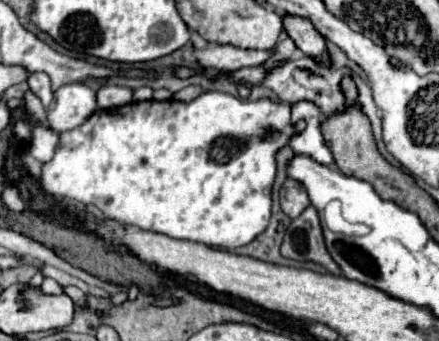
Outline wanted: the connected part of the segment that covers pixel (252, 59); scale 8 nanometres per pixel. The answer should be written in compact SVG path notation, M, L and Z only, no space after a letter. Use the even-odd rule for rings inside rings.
M191 32L194 44L194 59L204 69L218 69L218 71L238 71L242 67L256 67L270 59L272 51L246 51L234 45L220 45L199 40L196 32Z

